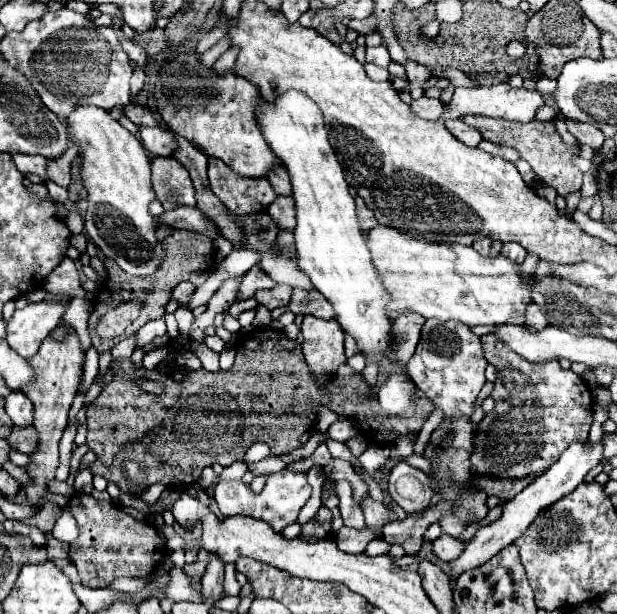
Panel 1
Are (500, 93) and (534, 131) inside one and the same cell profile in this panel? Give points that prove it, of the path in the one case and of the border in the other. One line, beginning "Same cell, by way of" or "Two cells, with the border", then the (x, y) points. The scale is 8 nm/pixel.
Two cells, with the border (463, 119), (463, 116), (469, 114), (488, 116), (491, 118), (502, 118), (503, 120), (510, 120), (518, 123), (529, 123), (536, 119)

